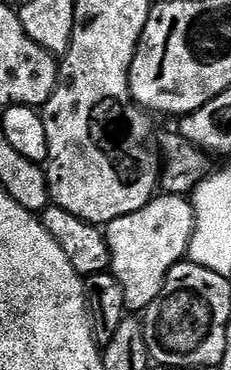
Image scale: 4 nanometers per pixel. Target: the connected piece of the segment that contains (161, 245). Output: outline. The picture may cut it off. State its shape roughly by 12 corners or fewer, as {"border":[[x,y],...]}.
{"border":[[157,195],[106,227],[125,310],[158,299],[187,258],[196,216]]}

